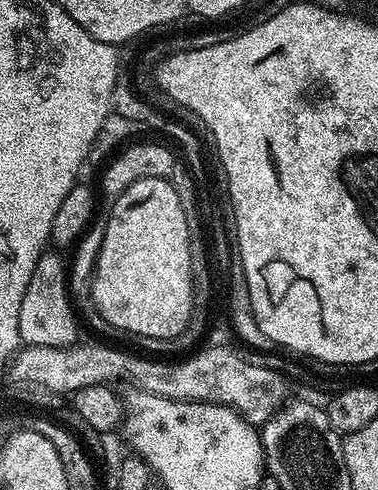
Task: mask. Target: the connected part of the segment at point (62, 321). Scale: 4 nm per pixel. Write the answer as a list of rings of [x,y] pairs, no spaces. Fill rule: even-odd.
[[[45,251],[38,263],[34,263],[34,275],[30,275],[30,283],[26,283],[26,295],[22,295],[22,307],[18,307],[18,331],[25,346],[41,345],[67,349],[69,345],[75,345],[78,341],[78,313],[68,287],[69,266],[58,254],[52,252],[56,251]]]

